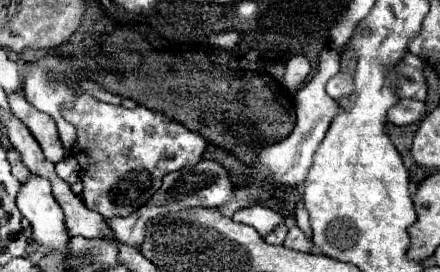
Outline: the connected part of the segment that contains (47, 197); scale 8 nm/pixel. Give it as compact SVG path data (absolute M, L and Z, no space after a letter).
M30 174L18 190L16 206L22 216L30 220L32 236L40 246L50 250L64 250L68 246L70 236L64 228L64 214L50 192L50 182L46 178Z

